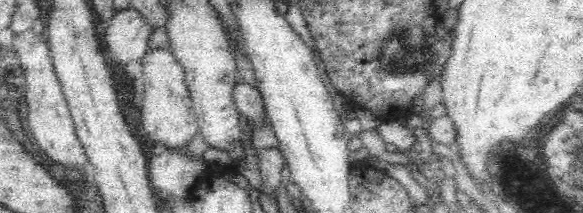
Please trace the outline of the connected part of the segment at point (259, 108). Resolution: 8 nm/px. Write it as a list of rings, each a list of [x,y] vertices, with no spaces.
[[[238,79],[233,90],[233,99],[238,112],[242,117],[247,118],[250,125],[260,128],[266,124],[268,113],[264,109],[261,92],[256,87]]]

